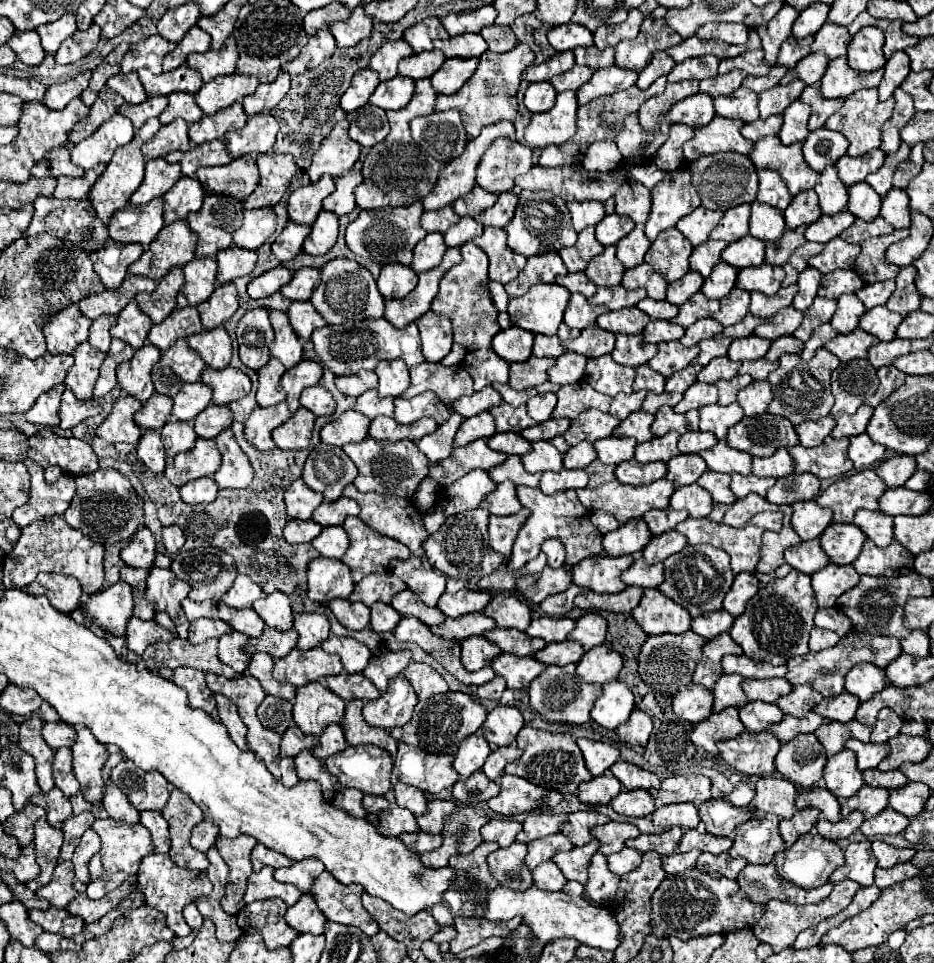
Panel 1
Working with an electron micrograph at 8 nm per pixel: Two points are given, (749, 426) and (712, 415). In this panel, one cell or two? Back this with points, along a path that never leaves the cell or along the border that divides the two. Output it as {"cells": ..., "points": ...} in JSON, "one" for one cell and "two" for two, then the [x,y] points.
{"cells":"two","points":[[725,440],[728,434],[728,429],[730,429],[731,426],[736,425],[736,423],[742,421],[742,419],[745,416]]}

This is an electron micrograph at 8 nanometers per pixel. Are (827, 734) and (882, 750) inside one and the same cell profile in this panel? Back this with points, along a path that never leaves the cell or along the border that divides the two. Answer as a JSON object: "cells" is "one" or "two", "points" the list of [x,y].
{"cells":"two","points":[[845,748],[846,741],[851,738],[859,739],[864,743],[871,742]]}

